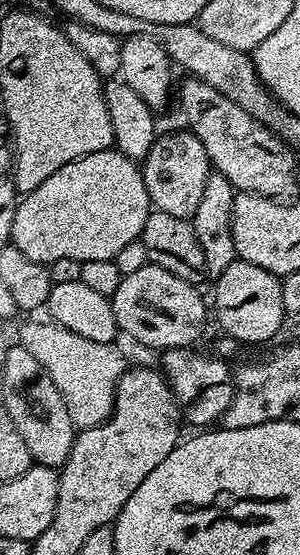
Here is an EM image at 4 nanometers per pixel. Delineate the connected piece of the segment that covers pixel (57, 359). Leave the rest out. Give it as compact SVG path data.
M46 321L47 323L23 323L17 331L18 346L24 347L35 360L41 364L41 369L53 377L53 385L57 385L57 393L65 397L65 409L69 409L69 421L79 431L84 431L90 427L96 427L104 423L111 415L111 410L115 408L115 390L125 371L128 370L129 363L123 360L123 355L118 351L115 343L102 343L101 341L88 341L85 337L80 337L78 333L69 333L60 323Z

